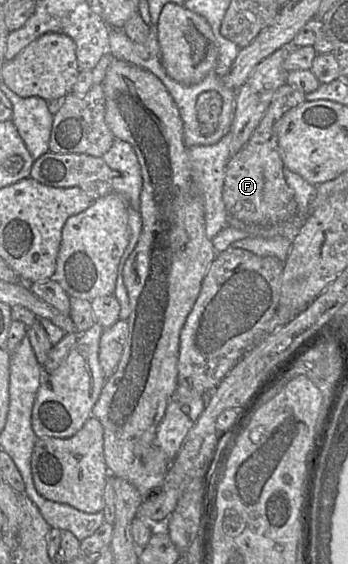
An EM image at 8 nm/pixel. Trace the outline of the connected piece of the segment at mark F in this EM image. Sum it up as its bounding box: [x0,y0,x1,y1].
[222,83,305,226]

